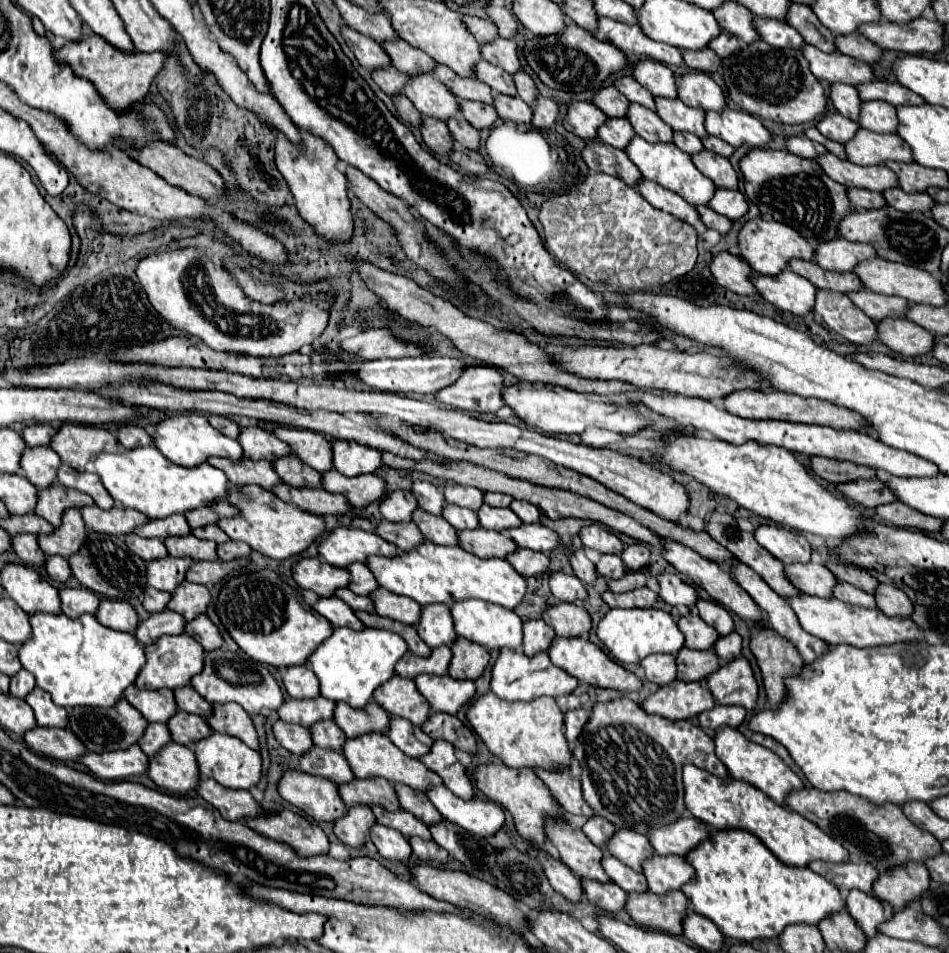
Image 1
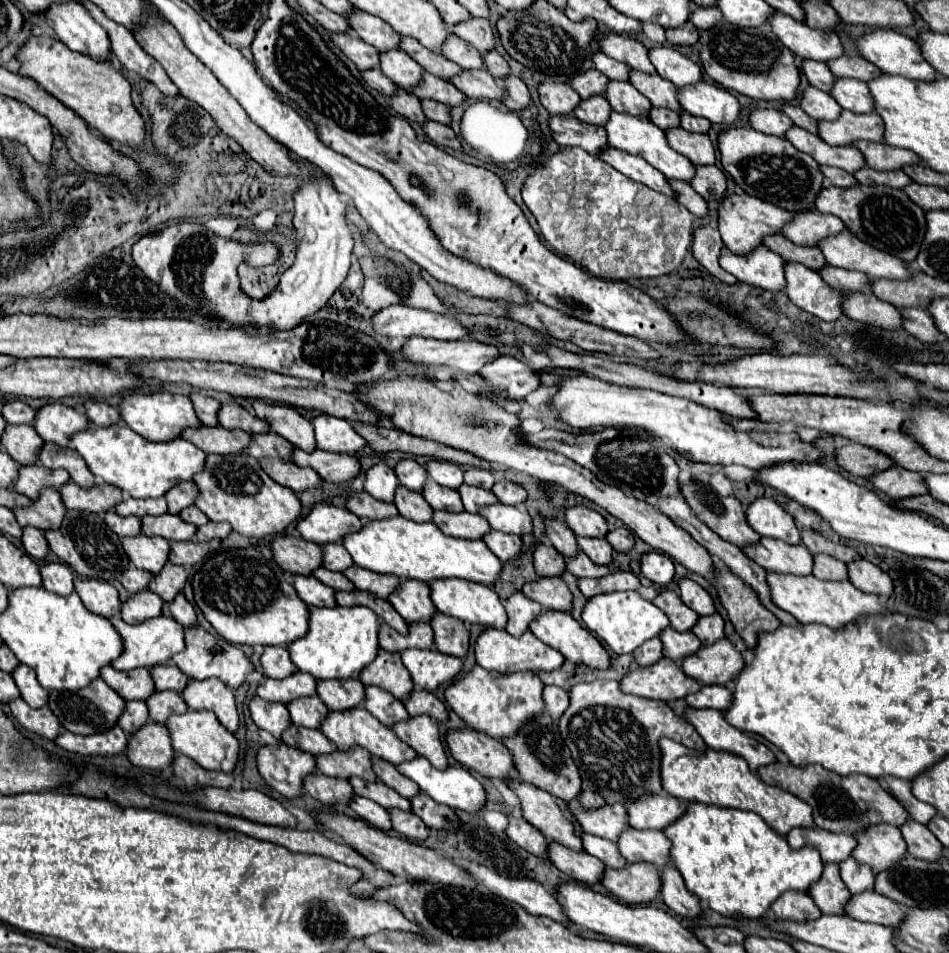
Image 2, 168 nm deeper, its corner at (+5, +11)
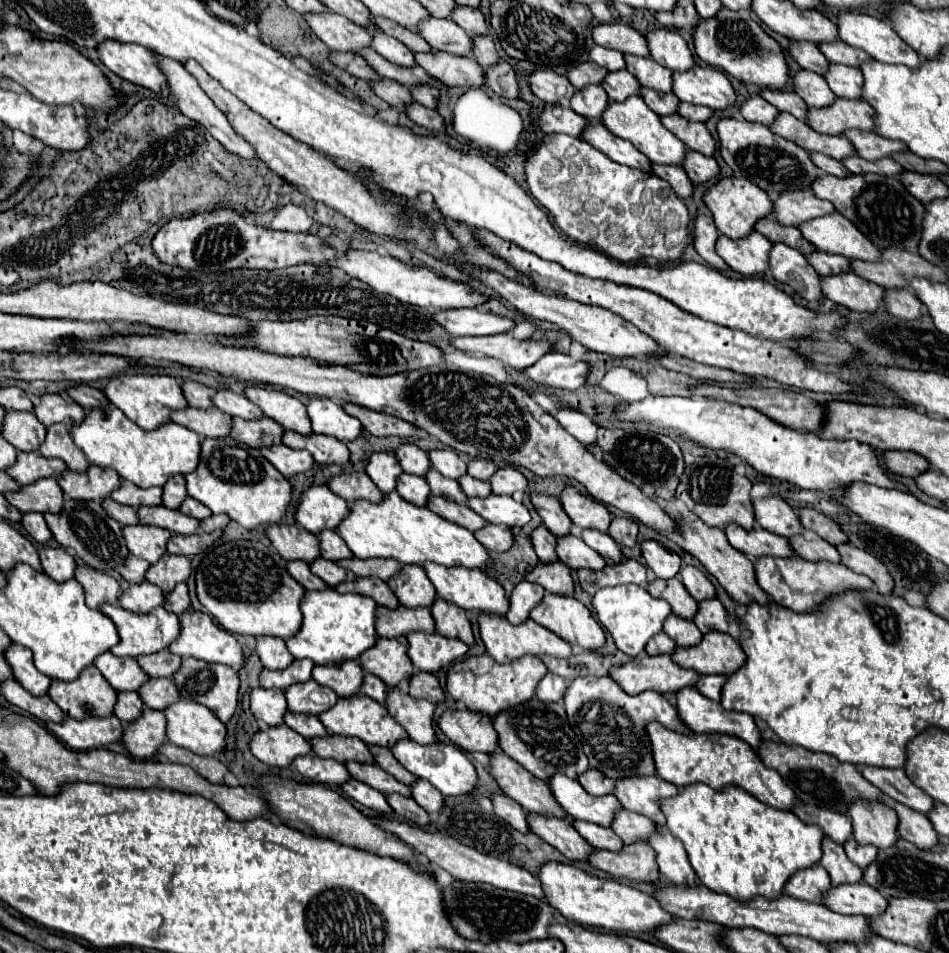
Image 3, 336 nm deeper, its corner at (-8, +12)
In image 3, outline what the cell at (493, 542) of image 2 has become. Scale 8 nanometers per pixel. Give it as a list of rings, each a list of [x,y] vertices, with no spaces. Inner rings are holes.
[[[488,523],[482,529],[474,531],[474,537],[490,551],[506,551],[506,549],[510,549],[510,541],[512,541],[510,527],[492,525],[492,523]]]

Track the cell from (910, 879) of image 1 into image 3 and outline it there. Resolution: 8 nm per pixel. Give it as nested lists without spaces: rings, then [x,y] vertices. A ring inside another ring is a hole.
[[[856,799],[848,807],[848,815],[852,819],[854,839],[860,843],[872,843],[878,849],[886,849],[898,839],[898,817],[888,803]]]

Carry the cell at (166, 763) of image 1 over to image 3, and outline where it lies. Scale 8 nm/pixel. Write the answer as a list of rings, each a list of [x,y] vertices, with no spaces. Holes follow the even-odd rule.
[[[150,707],[142,709],[136,721],[126,723],[122,743],[136,759],[154,759],[158,745],[166,739],[166,717],[162,711]]]

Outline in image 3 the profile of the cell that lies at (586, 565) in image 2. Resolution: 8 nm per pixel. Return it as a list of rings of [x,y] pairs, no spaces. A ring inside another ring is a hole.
[[[566,535],[566,537],[556,537],[556,555],[562,563],[566,563],[570,569],[604,569],[606,561],[594,553],[580,537],[576,535]]]

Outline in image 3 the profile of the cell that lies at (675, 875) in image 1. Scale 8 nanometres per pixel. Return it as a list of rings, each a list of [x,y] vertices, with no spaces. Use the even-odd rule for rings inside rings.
[[[620,809],[614,819],[612,819],[612,825],[610,829],[624,841],[624,843],[634,843],[638,839],[646,841],[650,833],[654,833],[656,825],[640,815],[640,813],[634,813],[634,811],[626,811],[626,809]]]

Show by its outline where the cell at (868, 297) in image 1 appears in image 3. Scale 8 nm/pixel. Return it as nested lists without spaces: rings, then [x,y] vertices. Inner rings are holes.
[[[812,251],[812,253],[806,255],[806,259],[816,269],[818,275],[834,275],[834,273],[840,273],[840,271],[850,271],[850,261],[842,255]]]

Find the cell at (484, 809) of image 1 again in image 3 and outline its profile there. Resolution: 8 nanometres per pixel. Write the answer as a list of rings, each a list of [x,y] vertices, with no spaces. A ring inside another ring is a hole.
[[[400,739],[396,745],[392,745],[390,749],[394,753],[394,757],[416,777],[430,781],[442,795],[464,795],[470,793],[476,787],[478,775],[474,765],[468,761],[468,757],[454,747],[452,743],[430,743],[430,745],[418,745],[412,739]]]

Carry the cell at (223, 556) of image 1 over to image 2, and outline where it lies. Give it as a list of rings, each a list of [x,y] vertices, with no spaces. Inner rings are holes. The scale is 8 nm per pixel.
[[[209,522],[201,528],[197,528],[197,540],[199,542],[207,542],[207,540],[213,540],[213,538],[227,538],[231,534],[231,526],[227,522]]]

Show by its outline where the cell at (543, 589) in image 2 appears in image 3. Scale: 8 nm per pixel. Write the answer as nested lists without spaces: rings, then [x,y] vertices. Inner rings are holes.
[[[562,561],[540,563],[530,573],[526,573],[526,579],[530,583],[542,585],[548,593],[556,593],[556,595],[572,595],[574,593],[570,569]]]

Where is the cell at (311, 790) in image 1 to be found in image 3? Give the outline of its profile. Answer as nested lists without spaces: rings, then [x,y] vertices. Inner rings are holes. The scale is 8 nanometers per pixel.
[[[286,723],[258,731],[250,739],[250,753],[270,767],[288,767],[294,757],[310,753],[310,743]]]

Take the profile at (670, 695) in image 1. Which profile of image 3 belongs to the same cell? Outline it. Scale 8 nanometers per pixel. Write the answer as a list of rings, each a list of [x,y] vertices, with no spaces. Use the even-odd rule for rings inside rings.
[[[640,655],[630,659],[624,665],[616,665],[610,669],[610,677],[628,693],[638,695],[646,689],[654,689],[658,693],[676,693],[686,685],[694,685],[698,681],[698,673],[676,665],[670,655]]]

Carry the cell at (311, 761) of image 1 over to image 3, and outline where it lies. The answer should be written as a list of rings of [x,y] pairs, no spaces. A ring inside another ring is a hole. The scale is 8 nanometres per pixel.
[[[286,711],[284,723],[286,723],[288,727],[292,727],[294,731],[298,731],[298,733],[300,733],[302,737],[306,737],[306,739],[324,737],[324,735],[326,735],[326,727],[318,721],[316,715],[304,715],[304,713]]]

